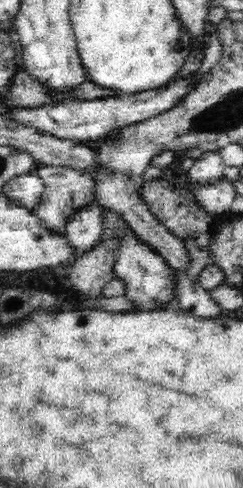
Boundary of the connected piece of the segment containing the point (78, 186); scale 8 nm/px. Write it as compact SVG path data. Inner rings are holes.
M36 166L37 174L43 180L45 189L42 193L40 202L33 209L32 214L36 219L40 219L42 225L52 233L63 233L66 225L77 211L88 207L89 203L98 203L96 194L96 175L89 171L77 170L69 166Z

